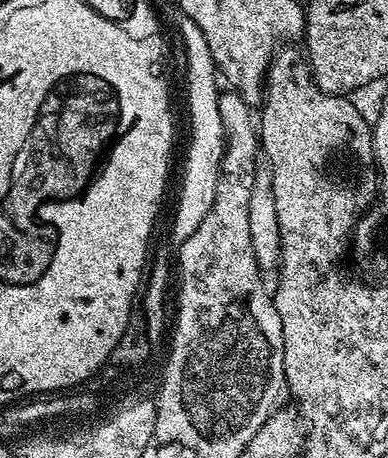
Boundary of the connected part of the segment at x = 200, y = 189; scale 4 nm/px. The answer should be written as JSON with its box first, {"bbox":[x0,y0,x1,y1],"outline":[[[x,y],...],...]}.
{"bbox":[174,17,226,243],"outline":[[[179,17],[178,30],[186,41],[186,94],[190,97],[190,147],[186,150],[186,171],[182,174],[182,191],[178,194],[178,211],[174,214],[175,243],[182,243],[200,228],[200,220],[208,216],[212,200],[216,196],[218,169],[222,163],[222,147],[226,145],[226,133],[220,120],[218,107],[219,79],[204,40],[204,32],[196,28],[191,18]]]}

